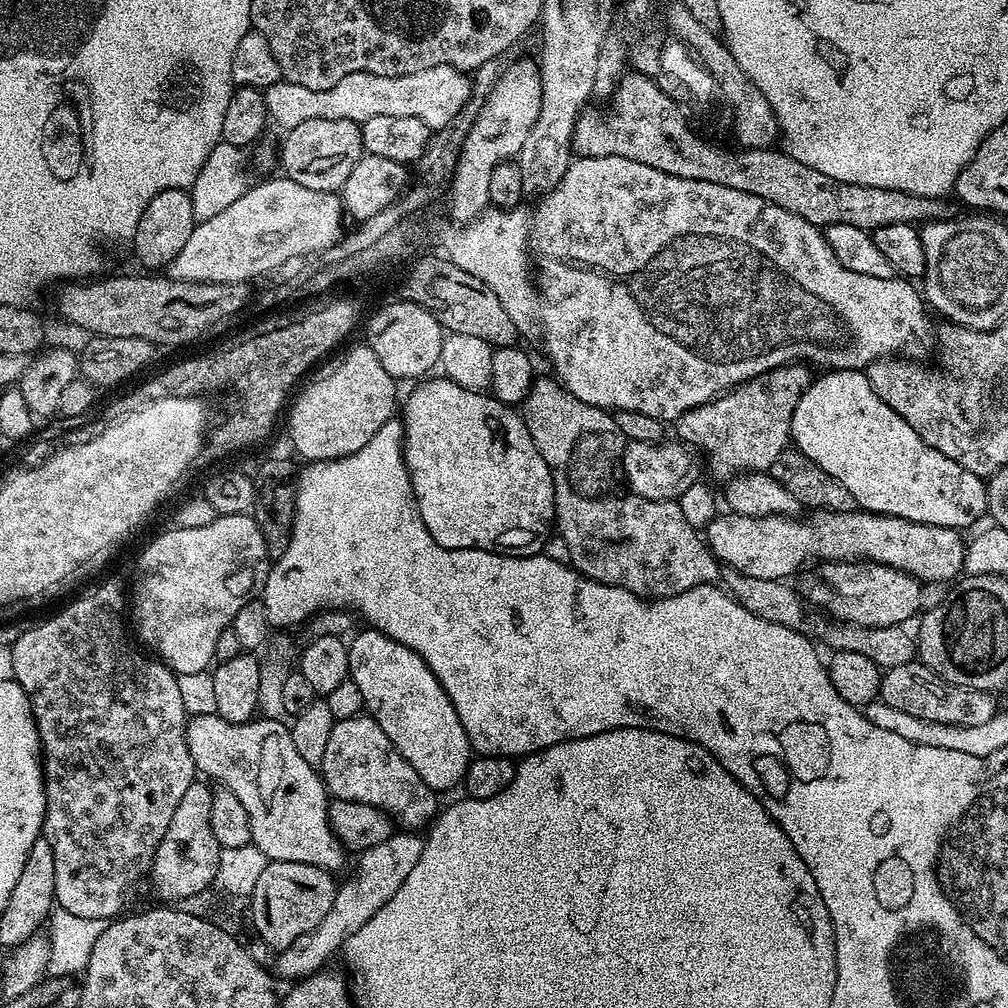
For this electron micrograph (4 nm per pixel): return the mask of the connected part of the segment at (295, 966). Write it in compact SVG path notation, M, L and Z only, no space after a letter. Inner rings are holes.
M396 830L386 842L370 846L370 850L359 853L360 865L356 868L356 877L345 884L343 881L337 887L334 906L330 906L326 918L322 918L322 922L318 922L318 926L310 930L310 934L294 938L294 942L290 942L290 946L277 955L280 956L276 960L277 970L289 980L301 980L321 971L327 965L324 963L335 952L337 955L344 943L358 930L362 930L362 926L366 926L366 922L370 922L370 918L374 918L374 914L378 914L378 910L382 910L382 906L386 906L386 902L390 902L394 894L398 894L398 886L406 882L410 870L414 870L418 858L422 858L424 841L425 837L415 831Z

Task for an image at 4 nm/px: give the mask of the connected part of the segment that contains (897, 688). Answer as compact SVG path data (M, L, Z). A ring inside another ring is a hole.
M919 662L894 666L880 677L880 700L903 713L928 719L930 722L950 723L958 727L984 725L997 714L996 698L990 692L974 690L970 686L958 686Z

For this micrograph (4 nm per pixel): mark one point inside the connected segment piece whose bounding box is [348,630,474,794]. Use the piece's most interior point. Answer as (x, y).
(400, 692)

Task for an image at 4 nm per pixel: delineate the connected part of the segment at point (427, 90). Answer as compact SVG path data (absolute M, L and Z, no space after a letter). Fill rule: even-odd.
M450 64L430 66L414 74L383 76L369 72L346 74L342 82L334 82L330 90L310 90L283 78L263 89L264 101L268 107L268 118L281 130L310 122L310 118L342 118L363 122L378 115L413 116L422 118L433 130L444 128L464 108L472 96L472 84L467 71Z

